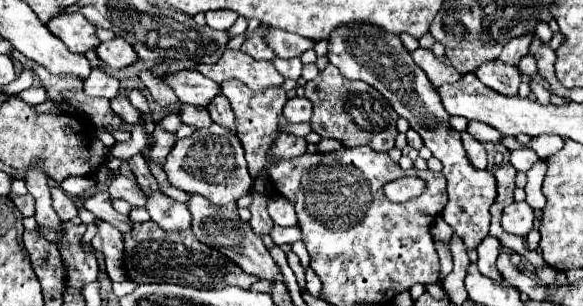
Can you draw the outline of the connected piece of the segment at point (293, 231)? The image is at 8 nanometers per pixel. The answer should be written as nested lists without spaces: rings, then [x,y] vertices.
[[[275,226],[271,232],[271,238],[277,246],[281,244],[293,244],[297,240],[301,240],[301,228],[299,226],[291,226],[291,228],[283,228],[283,226]]]

